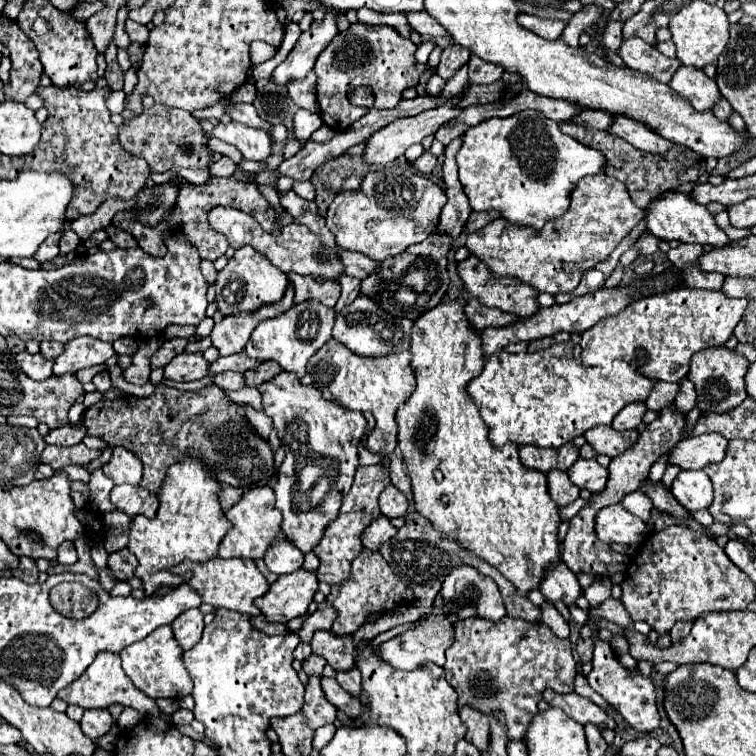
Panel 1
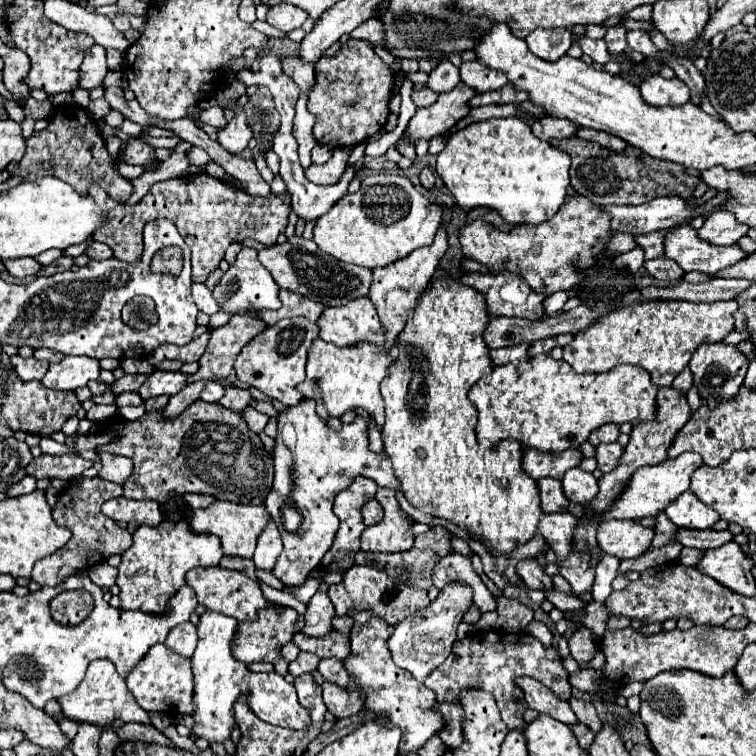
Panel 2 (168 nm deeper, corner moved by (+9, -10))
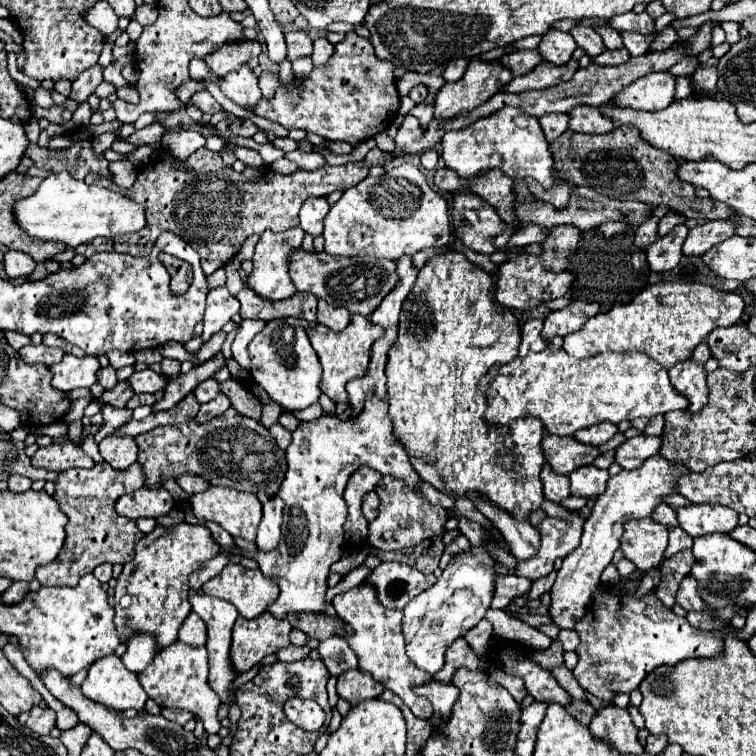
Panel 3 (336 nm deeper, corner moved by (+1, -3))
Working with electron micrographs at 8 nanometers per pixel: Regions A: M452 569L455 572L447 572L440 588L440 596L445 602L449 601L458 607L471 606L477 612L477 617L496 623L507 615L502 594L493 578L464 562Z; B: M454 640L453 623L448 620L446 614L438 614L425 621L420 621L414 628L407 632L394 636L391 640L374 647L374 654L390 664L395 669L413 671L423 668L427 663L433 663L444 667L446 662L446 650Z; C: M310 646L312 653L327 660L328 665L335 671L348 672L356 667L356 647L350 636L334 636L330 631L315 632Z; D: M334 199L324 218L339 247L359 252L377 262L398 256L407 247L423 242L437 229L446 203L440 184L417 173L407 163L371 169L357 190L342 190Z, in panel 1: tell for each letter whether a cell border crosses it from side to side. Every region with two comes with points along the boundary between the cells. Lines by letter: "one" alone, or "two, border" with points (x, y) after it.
A: one
B: one
C: one
D: one

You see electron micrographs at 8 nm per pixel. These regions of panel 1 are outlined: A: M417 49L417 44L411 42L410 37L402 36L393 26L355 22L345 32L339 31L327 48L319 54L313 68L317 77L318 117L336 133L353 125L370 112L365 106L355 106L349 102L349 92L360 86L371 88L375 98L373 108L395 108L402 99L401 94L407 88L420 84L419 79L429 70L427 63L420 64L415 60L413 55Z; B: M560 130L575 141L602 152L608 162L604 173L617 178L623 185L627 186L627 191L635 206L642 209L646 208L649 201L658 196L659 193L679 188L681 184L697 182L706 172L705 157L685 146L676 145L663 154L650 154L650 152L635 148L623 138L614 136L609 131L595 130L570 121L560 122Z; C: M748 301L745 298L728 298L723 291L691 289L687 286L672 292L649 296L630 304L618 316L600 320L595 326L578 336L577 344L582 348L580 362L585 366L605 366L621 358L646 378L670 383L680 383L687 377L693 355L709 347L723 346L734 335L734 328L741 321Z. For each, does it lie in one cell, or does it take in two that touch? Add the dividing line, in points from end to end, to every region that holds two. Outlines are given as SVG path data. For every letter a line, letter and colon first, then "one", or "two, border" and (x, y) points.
A: one
B: one
C: one

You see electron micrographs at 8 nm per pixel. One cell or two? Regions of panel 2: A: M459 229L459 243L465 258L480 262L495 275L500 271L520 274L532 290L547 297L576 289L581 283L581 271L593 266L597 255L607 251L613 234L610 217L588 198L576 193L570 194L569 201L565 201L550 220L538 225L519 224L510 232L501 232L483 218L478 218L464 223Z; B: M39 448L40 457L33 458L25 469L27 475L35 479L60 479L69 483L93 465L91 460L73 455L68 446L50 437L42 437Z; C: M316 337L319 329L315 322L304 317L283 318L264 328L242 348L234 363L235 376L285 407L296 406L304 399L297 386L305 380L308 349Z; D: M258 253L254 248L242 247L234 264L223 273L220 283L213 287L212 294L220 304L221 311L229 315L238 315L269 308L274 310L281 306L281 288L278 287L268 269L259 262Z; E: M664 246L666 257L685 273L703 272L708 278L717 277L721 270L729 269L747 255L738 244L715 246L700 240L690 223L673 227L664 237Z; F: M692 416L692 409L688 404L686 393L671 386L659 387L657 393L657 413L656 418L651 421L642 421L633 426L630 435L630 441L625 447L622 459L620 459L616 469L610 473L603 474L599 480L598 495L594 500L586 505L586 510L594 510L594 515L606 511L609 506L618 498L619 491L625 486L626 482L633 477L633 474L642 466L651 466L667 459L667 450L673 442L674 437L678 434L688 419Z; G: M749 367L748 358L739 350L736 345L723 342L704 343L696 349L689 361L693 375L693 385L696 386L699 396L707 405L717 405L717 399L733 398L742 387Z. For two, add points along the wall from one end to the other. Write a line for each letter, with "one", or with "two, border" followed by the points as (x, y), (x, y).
A: one
B: two, border (41, 453), (56, 454), (70, 453)
C: one
D: one
E: one
F: one
G: one

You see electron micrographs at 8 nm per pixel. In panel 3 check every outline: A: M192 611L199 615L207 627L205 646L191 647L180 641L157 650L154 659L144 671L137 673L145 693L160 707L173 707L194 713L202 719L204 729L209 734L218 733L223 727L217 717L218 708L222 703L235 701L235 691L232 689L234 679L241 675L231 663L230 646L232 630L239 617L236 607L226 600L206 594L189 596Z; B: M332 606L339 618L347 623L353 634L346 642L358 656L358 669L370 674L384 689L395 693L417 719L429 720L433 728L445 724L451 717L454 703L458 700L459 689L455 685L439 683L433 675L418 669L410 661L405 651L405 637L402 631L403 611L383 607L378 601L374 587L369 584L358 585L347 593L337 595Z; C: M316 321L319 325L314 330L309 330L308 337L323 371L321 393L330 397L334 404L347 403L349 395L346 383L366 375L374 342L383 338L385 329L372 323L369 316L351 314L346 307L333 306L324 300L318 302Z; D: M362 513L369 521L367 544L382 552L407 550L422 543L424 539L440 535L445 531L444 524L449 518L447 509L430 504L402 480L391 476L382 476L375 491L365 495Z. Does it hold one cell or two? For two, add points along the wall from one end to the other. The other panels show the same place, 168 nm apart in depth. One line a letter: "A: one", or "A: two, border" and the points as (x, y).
A: two, border (205, 645), (208, 663), (207, 682), (209, 688), (221, 703)
B: two, border (433, 680), (422, 683), (414, 689), (431, 705), (432, 714), (429, 720)
C: two, border (353, 314), (349, 323), (340, 332), (335, 332), (327, 326), (319, 324)
D: two, border (375, 491), (379, 499), (379, 507), (377, 514), (369, 522)

